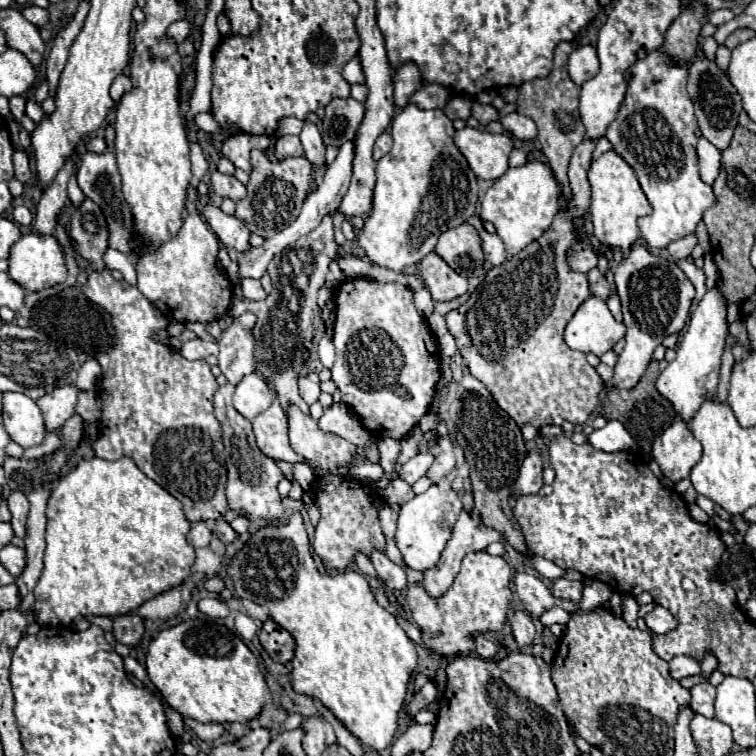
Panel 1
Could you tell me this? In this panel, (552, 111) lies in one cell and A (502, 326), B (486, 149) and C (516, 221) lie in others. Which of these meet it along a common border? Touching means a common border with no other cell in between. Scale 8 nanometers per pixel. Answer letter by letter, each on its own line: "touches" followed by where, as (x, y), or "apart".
A: touches (567, 172)
B: apart
C: touches (557, 182)

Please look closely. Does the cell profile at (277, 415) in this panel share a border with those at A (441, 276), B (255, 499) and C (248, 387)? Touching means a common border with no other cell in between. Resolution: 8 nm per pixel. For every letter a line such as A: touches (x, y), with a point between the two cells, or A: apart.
A: apart
B: touches (259, 447)
C: touches (264, 410)

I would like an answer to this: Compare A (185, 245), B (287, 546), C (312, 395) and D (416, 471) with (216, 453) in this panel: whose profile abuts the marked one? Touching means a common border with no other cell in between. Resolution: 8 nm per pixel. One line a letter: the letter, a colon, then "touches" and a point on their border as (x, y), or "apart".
A: touches (152, 304)
B: apart
C: apart
D: apart

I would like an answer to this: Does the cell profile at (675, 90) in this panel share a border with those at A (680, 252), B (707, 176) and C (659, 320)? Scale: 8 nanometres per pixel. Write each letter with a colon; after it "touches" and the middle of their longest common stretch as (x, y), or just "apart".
A: touches (679, 238)
B: touches (698, 165)
C: touches (649, 247)

